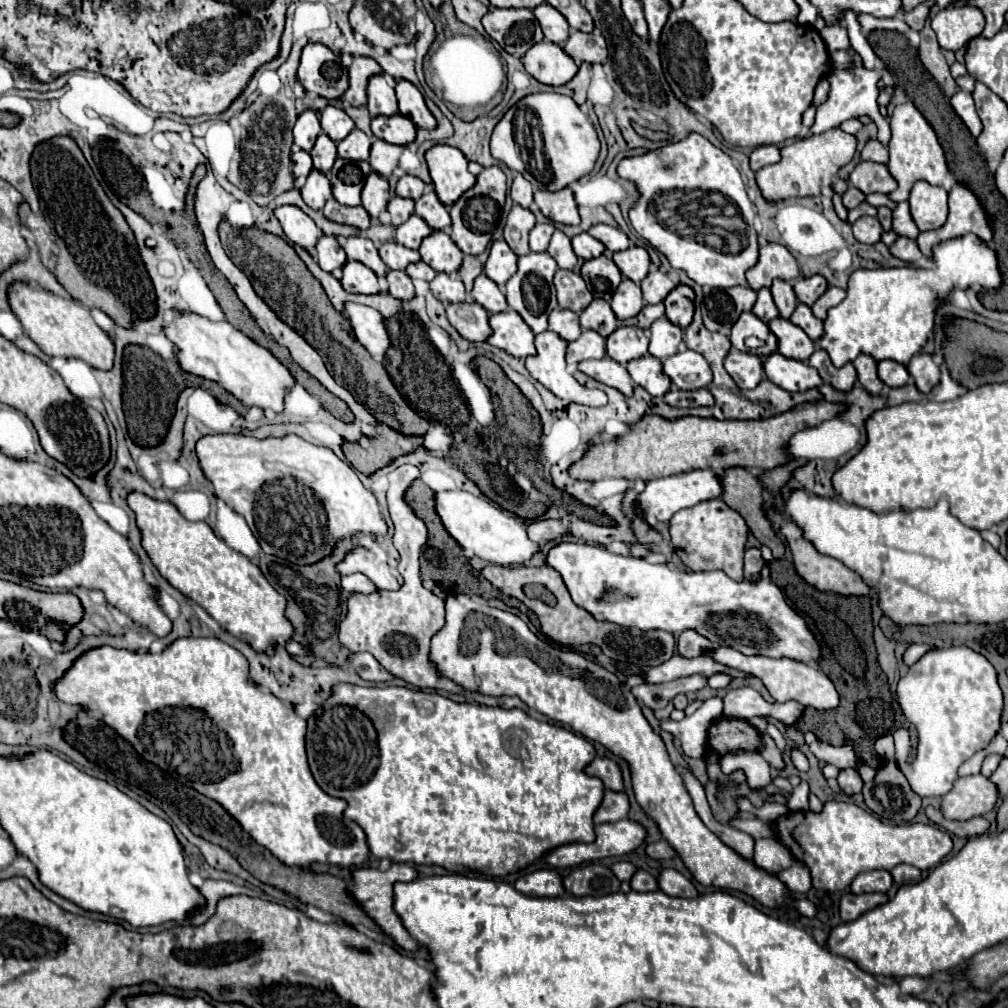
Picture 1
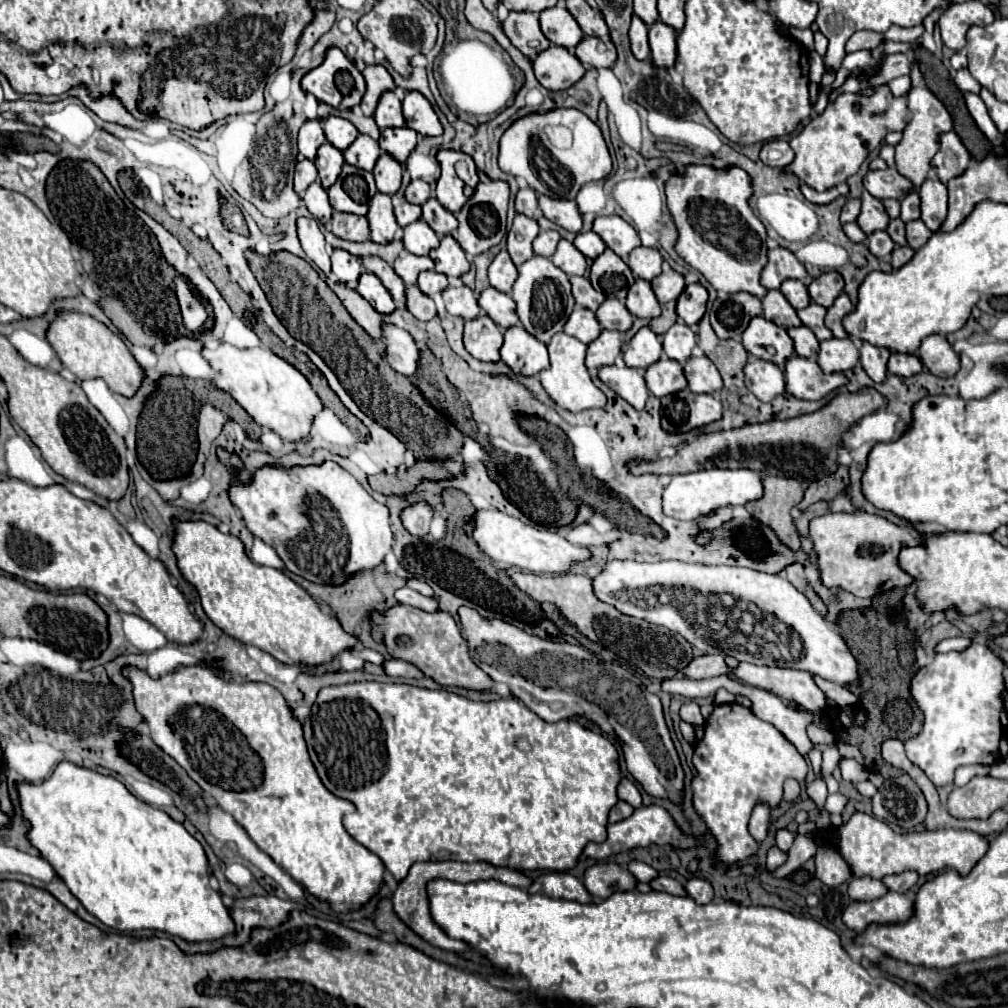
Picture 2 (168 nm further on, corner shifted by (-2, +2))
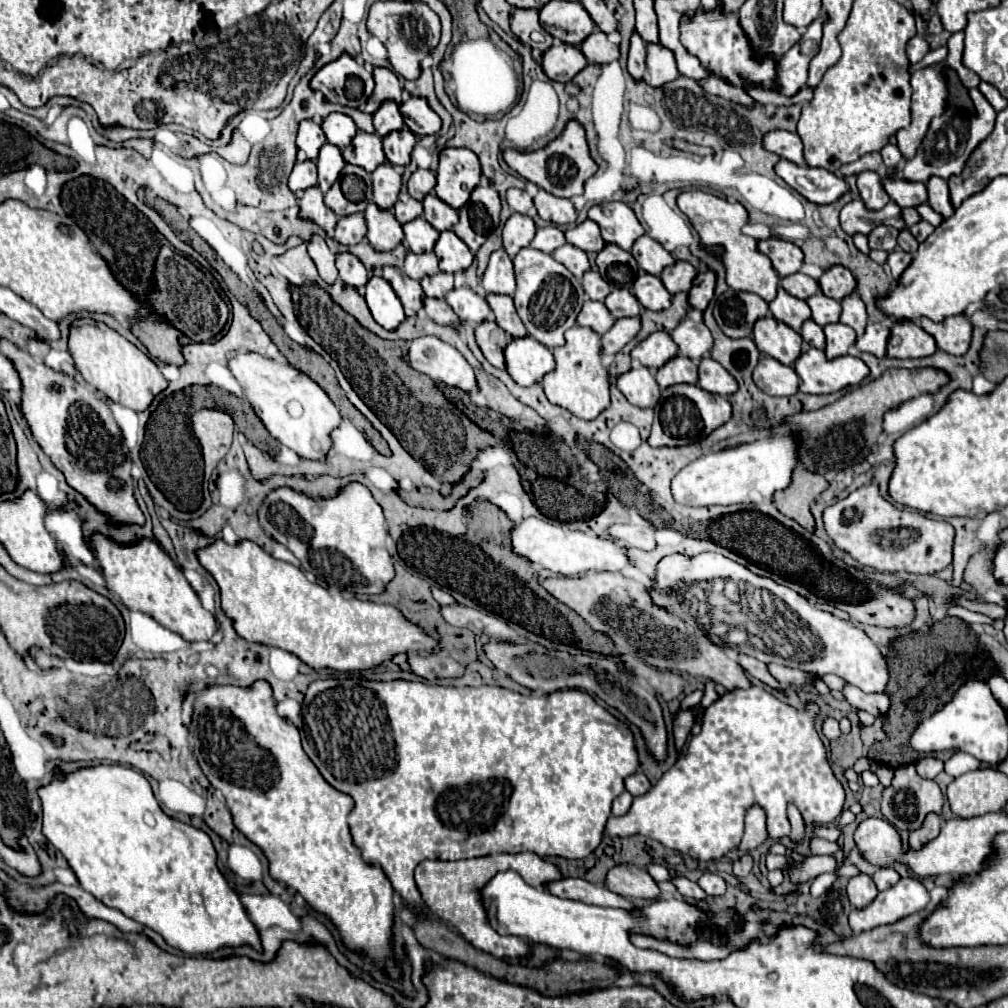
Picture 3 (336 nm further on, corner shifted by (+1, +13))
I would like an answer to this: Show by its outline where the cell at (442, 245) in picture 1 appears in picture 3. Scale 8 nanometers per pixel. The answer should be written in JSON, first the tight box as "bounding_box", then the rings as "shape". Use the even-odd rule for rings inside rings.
{"bounding_box":[435,230,473,272],"shape":[[[449,230],[439,236],[435,254],[439,258],[441,272],[463,272],[473,262],[473,254],[467,250],[467,246],[463,246],[463,242],[459,242],[459,238],[455,238],[455,234]]]}

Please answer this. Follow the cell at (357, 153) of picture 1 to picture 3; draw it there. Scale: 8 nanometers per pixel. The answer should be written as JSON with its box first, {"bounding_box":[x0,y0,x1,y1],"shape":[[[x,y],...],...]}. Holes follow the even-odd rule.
{"bounding_box":[343,130,385,172],"shape":[[[359,130],[353,142],[343,150],[343,158],[347,164],[355,164],[367,172],[373,172],[377,166],[385,164],[381,138],[377,134],[367,134]]]}

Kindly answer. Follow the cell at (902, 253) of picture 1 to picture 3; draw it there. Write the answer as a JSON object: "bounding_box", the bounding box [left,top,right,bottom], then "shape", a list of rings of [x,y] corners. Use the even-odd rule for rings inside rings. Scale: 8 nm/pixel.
{"bounding_box":[887,250,913,280],"shape":[[[895,250],[895,252],[889,254],[887,266],[891,270],[893,280],[899,280],[899,276],[905,272],[905,268],[911,264],[911,260],[913,260],[913,256],[907,254],[907,252],[903,252],[903,250]]]}

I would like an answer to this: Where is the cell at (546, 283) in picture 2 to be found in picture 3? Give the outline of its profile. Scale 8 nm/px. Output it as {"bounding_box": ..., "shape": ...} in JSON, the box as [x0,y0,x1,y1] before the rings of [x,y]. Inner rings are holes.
{"bounding_box":[513,248,587,350],"shape":[[[523,248],[515,258],[515,278],[517,278],[517,292],[513,296],[515,308],[519,318],[523,320],[531,338],[547,346],[549,350],[565,344],[565,330],[575,326],[577,314],[581,312],[587,294],[583,292],[581,282],[551,254],[543,254],[535,248]]]}

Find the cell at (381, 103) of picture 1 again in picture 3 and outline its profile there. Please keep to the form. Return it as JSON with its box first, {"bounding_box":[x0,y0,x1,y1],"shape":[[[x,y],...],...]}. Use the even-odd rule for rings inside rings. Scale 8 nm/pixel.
{"bounding_box":[373,102,403,138],"shape":[[[383,102],[383,106],[373,114],[375,132],[385,138],[389,132],[403,128],[403,116],[399,114],[399,106],[395,102]]]}

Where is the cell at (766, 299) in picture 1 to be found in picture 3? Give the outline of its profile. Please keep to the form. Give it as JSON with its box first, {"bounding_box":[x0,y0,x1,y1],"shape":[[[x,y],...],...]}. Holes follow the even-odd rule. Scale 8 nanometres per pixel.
{"bounding_box":[769,288,811,332],"shape":[[[779,288],[777,298],[769,304],[769,310],[773,312],[773,316],[781,322],[785,322],[787,326],[791,326],[795,332],[801,330],[801,324],[805,320],[811,318],[811,308],[807,306],[805,300],[799,300],[791,294],[787,294],[783,288]]]}

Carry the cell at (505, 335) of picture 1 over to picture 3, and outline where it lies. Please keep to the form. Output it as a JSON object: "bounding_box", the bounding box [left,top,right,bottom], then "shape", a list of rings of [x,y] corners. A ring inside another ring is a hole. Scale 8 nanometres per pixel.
{"bounding_box":[505,338,555,386],"shape":[[[515,338],[505,350],[507,372],[519,386],[533,386],[543,380],[543,376],[555,370],[555,360],[551,350],[533,338]]]}

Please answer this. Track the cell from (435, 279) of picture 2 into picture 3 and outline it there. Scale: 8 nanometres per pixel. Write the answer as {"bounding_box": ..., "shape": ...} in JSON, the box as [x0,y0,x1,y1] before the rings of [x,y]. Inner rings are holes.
{"bounding_box":[421,274,453,298],"shape":[[[435,274],[435,278],[423,278],[421,282],[425,296],[429,298],[445,298],[447,292],[453,290],[453,274]]]}

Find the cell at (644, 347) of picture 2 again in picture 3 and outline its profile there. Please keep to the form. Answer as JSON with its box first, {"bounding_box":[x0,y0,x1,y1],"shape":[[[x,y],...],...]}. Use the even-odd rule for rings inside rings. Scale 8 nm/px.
{"bounding_box":[631,332,679,370],"shape":[[[655,332],[631,352],[631,358],[639,360],[647,368],[657,370],[663,364],[667,364],[671,358],[675,358],[677,350],[679,348],[675,346],[675,342],[667,332]]]}

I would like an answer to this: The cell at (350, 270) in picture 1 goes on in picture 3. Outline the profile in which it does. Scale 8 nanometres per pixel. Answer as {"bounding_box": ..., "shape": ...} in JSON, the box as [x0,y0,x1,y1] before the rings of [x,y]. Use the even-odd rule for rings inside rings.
{"bounding_box":[365,276,405,330],"shape":[[[371,276],[371,282],[365,286],[365,298],[375,322],[385,330],[395,330],[405,320],[401,300],[385,278]]]}

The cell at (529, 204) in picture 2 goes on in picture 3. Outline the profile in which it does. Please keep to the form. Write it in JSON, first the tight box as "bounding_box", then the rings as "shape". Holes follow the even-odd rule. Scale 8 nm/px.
{"bounding_box":[505,188,533,214],"shape":[[[519,188],[507,190],[505,200],[507,200],[509,208],[511,208],[513,212],[519,212],[519,214],[527,214],[527,212],[533,208],[533,200],[529,198],[529,194],[527,194],[525,190],[519,190]]]}

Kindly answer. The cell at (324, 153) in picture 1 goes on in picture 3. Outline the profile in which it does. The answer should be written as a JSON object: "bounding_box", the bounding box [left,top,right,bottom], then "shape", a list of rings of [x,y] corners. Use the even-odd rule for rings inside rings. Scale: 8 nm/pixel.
{"bounding_box":[317,144,345,192],"shape":[[[325,144],[319,152],[317,160],[317,170],[319,170],[319,188],[327,192],[335,180],[339,180],[339,174],[345,166],[345,160],[341,156],[341,150],[337,146]]]}

